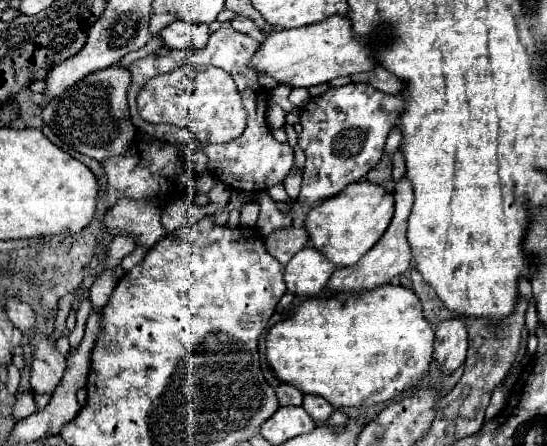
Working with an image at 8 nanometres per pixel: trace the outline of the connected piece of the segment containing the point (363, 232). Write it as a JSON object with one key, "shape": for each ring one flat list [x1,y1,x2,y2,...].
{"shape":[[367,180,349,184,345,192,329,198,327,202,315,206,305,218,305,230,309,232,309,242,317,252,321,252,335,266,353,266,365,256,383,236,393,218,393,194,385,188,371,184]]}

